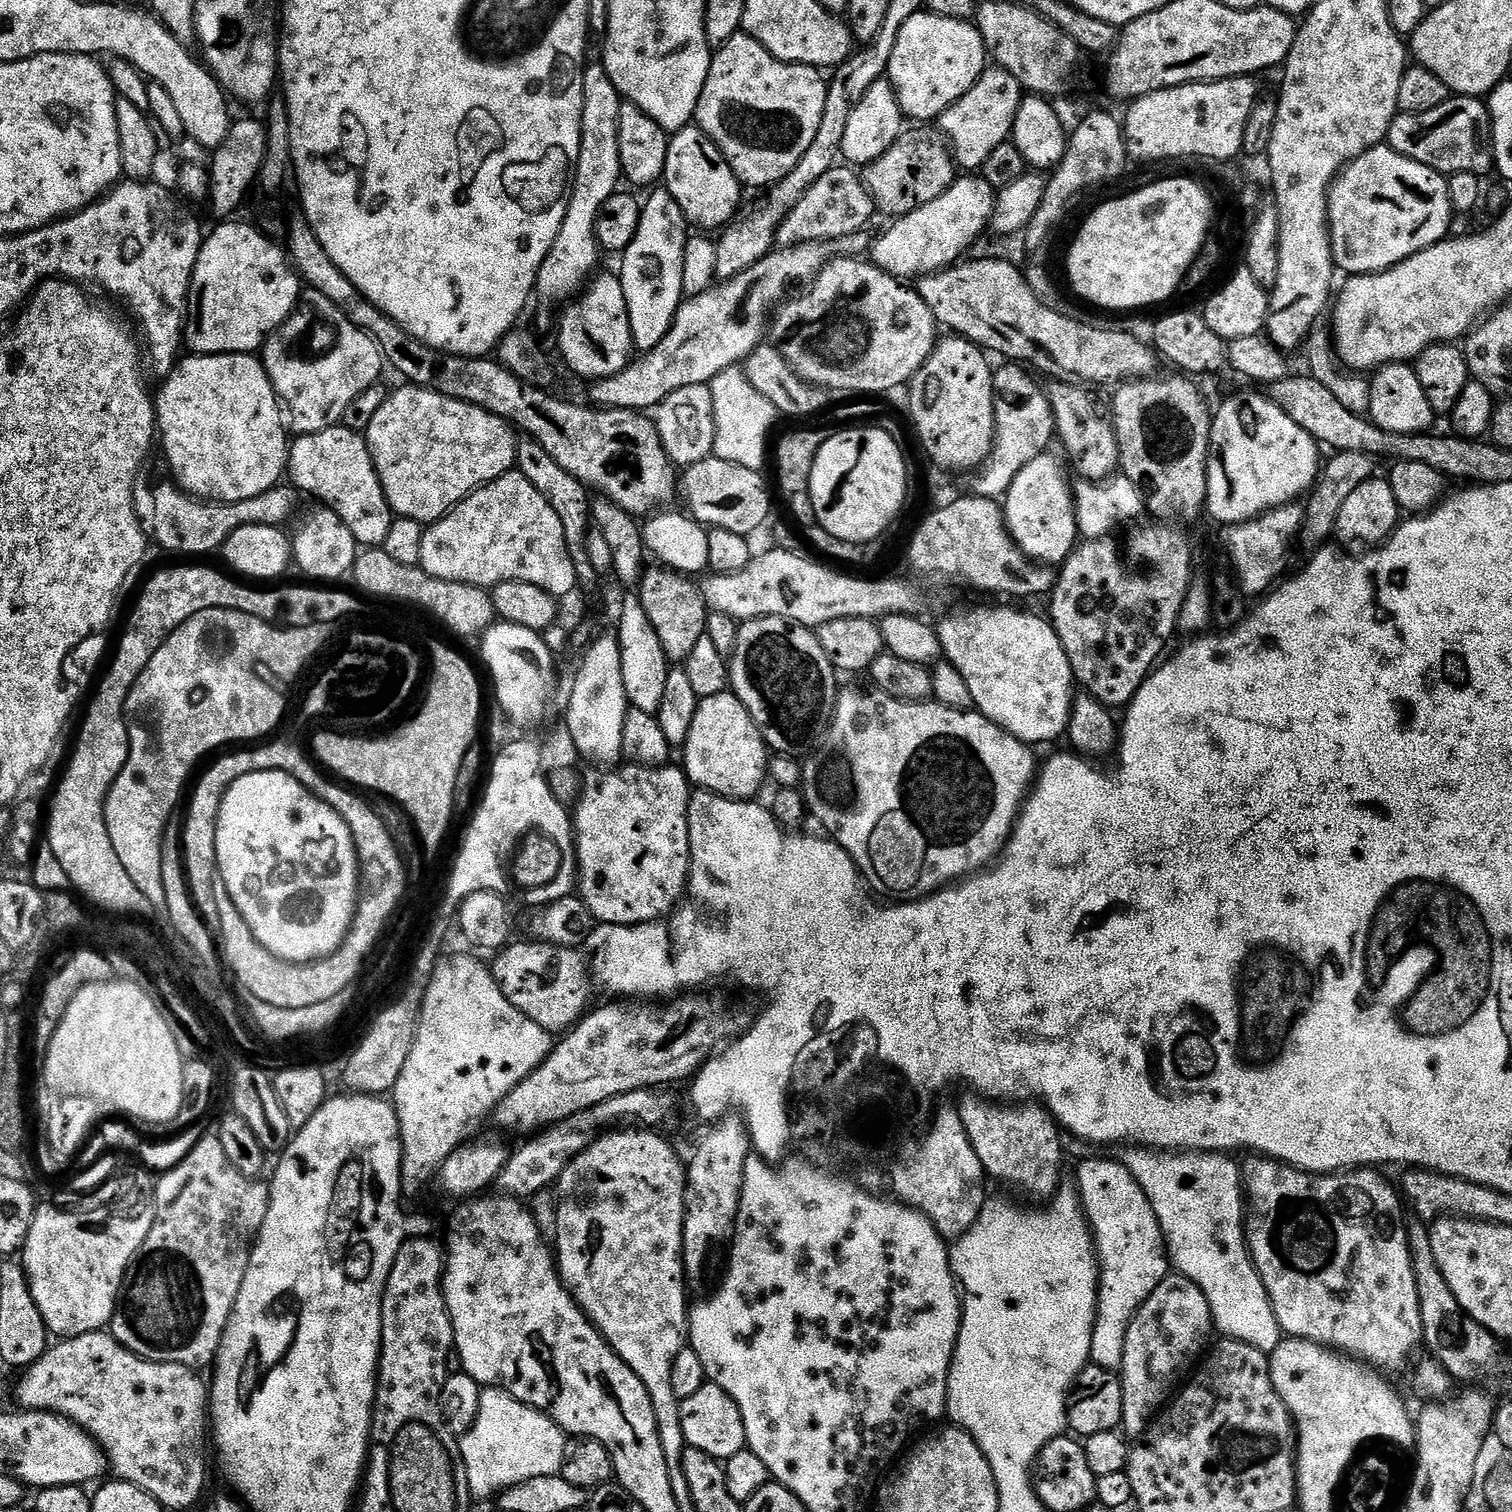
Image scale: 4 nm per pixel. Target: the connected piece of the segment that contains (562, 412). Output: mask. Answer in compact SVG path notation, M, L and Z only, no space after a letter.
M432 348L426 354L428 386L435 386L440 390L454 390L454 395L459 400L480 404L507 418L513 425L521 424L528 431L527 435L536 439L559 466L569 471L589 489L597 488L597 493L608 497L631 514L639 514L638 512L648 514L661 506L671 505L668 503L675 498L676 494L678 495L678 468L667 456L651 415L630 408L599 407L588 402L575 404L572 400L551 396L543 387L519 380L510 369L500 363L499 359L488 359L445 354Z

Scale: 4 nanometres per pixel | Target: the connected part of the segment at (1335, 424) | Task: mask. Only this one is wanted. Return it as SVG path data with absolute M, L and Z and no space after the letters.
M1311 375L1274 381L1270 386L1270 397L1280 409L1290 414L1290 418L1294 418L1301 426L1308 429L1321 445L1326 446L1330 440L1332 443L1327 446L1329 449L1333 449L1335 444L1348 444L1348 448L1356 448L1356 444L1364 444L1364 448L1372 448L1369 457L1388 458L1388 440L1384 440L1385 436L1380 436L1380 430L1376 432L1378 426L1373 424L1368 428L1372 423L1370 419L1351 413Z

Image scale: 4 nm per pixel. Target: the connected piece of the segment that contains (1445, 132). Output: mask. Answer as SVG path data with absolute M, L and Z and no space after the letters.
M1469 99L1465 108L1456 113L1445 115L1444 120L1436 128L1425 133L1424 144L1416 144L1412 152L1416 152L1418 162L1425 163L1438 171L1440 168L1465 168L1468 173L1483 174L1492 172L1496 155L1492 149L1492 113L1483 99Z

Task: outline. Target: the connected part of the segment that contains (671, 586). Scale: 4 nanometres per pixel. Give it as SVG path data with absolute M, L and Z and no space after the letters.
M664 566L656 567L658 568L647 567L643 571L636 598L644 610L646 619L651 622L658 638L663 642L667 658L684 660L691 654L700 636L707 633L706 620L710 618L710 612L706 609L697 581L682 575L679 571Z

